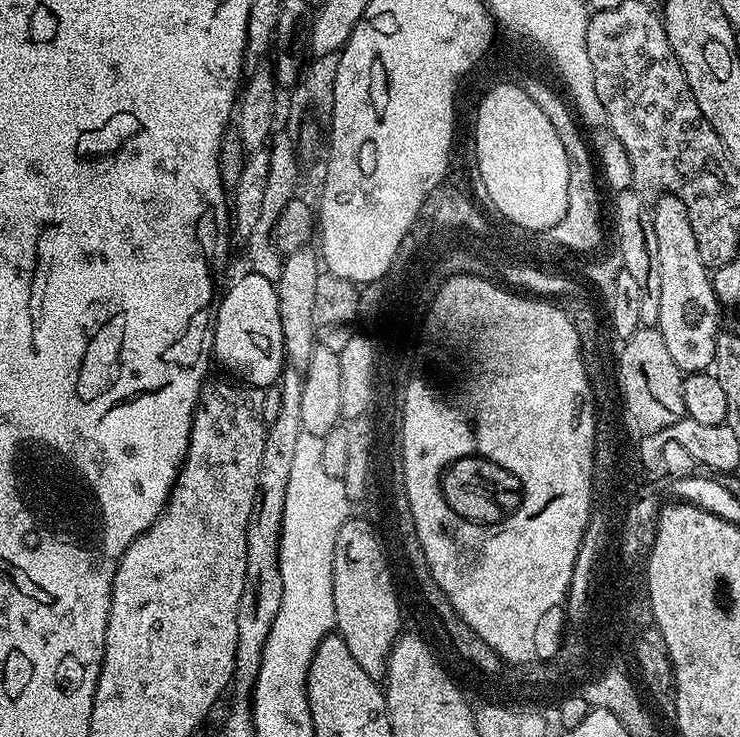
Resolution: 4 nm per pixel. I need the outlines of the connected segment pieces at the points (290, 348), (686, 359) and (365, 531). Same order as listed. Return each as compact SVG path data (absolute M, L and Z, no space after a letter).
M305 246L287 253L280 279L275 281L276 312L282 326L284 355L287 363L297 370L303 370L310 362L310 354L315 350L316 331L314 330L314 293L318 278L322 275L322 264L315 251Z
M661 194L655 197L651 209L654 235L658 241L658 274L662 281L662 302L658 306L658 327L662 342L666 342L666 350L670 350L670 358L674 358L681 373L703 372L713 367L712 359L716 338L720 332L717 325L720 322L722 305L712 289L709 265L702 258L702 254L698 254L698 238L694 238L694 226L690 226L686 202L682 202L682 198L677 196Z
M349 518L338 530L338 542L334 546L332 563L332 589L334 590L334 614L336 615L335 631L350 646L350 654L358 661L358 666L370 674L377 682L385 679L388 670L388 659L392 648L402 635L400 629L400 596L396 593L396 584L392 581L392 568L388 565L389 553L377 537L377 531L370 522L361 518Z

